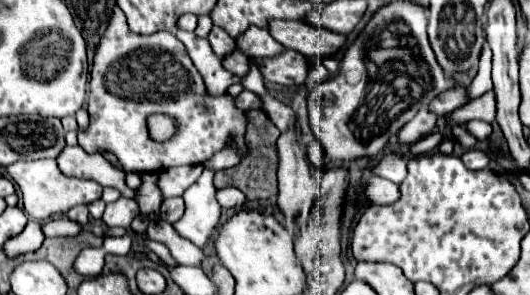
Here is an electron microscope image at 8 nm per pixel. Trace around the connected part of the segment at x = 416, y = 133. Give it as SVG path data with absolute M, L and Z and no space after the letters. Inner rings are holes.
M421 109L399 133L397 133L397 141L405 143L405 145L413 145L415 141L419 141L421 137L429 135L433 125L435 125L437 117L431 115L427 109Z

